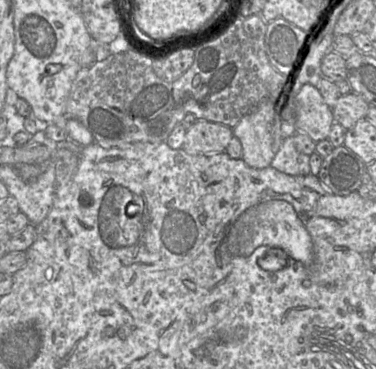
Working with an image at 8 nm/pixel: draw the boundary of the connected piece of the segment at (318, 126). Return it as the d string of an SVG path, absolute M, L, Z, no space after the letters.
M310 84L304 85L296 95L297 132L304 132L319 142L328 139L334 123L333 110L320 91Z

